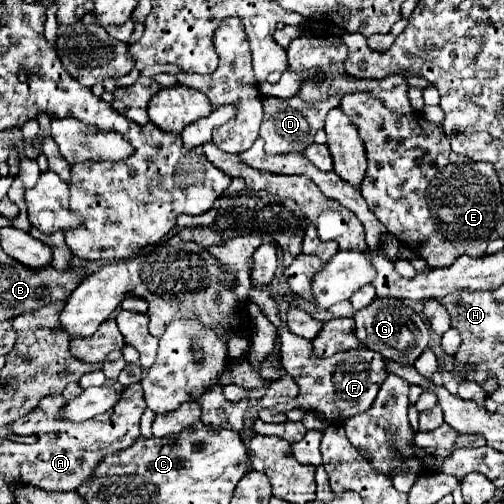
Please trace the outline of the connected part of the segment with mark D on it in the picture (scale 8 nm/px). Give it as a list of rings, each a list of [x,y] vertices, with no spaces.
[[[265,96],[263,108],[265,118],[259,130],[259,136],[265,140],[265,152],[269,154],[289,154],[289,152],[303,152],[309,144],[313,144],[313,136],[325,124],[325,116],[331,108],[339,106],[339,98],[327,98],[321,104],[305,104],[297,96],[293,98],[275,98]]]

